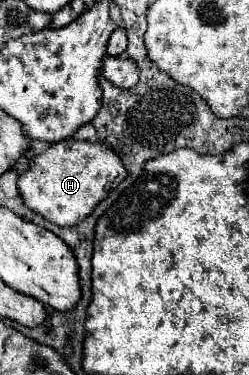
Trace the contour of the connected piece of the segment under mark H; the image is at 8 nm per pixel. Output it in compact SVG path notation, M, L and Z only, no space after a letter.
M64 139L50 145L48 151L36 155L30 167L18 177L18 191L28 209L42 215L46 221L60 227L74 225L88 217L96 203L100 203L126 177L120 157L104 143Z

